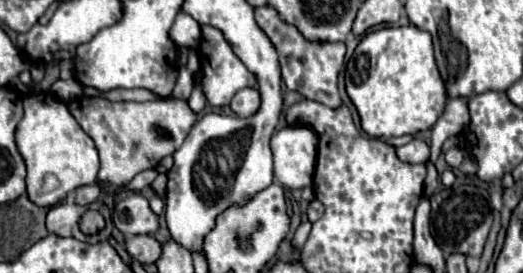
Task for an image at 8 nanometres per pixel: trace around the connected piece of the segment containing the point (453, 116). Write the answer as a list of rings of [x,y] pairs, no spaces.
[[[451,97],[445,113],[439,117],[439,121],[433,127],[433,135],[431,135],[431,163],[437,161],[437,157],[441,155],[441,145],[445,139],[465,131],[469,125],[469,113],[467,113],[467,101],[463,101],[463,97]]]

